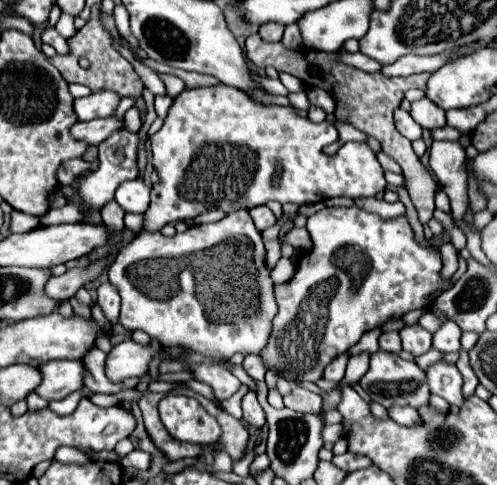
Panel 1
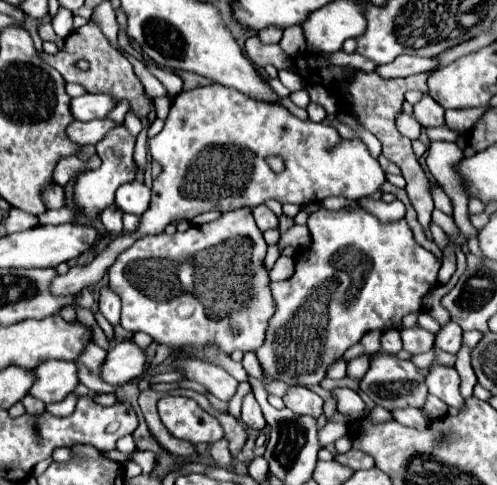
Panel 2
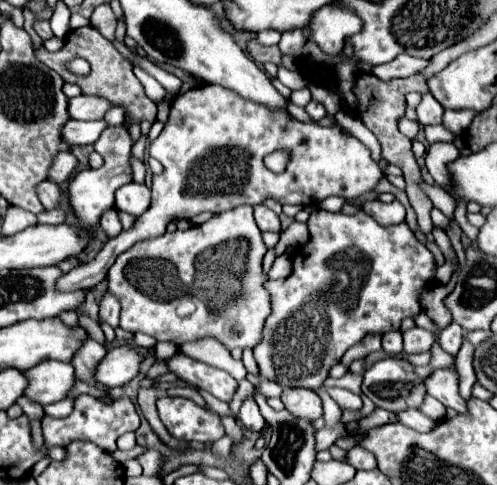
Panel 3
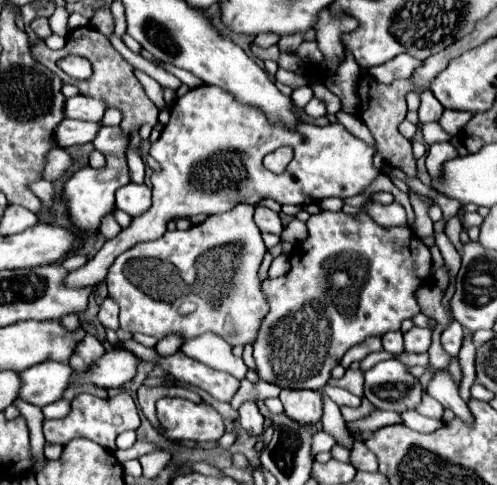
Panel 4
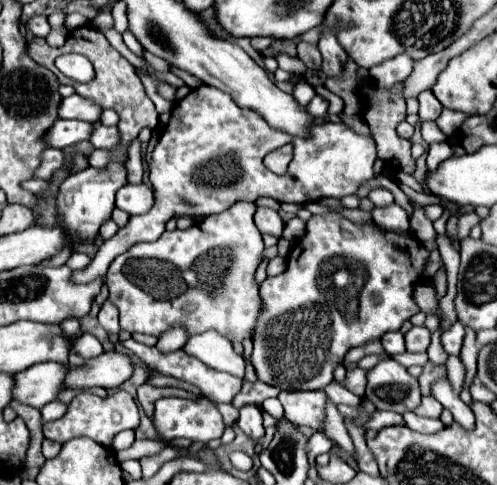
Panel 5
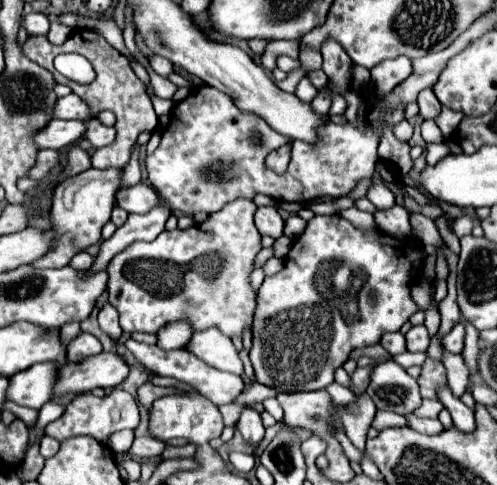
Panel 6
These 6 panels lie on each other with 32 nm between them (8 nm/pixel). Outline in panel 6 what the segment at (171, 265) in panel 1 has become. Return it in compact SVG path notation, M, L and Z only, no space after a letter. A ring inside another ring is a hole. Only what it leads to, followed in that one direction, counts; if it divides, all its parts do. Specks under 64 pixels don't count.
M236 198L228 202L222 212L210 214L210 218L202 224L194 224L188 230L166 230L152 242L136 242L124 248L124 252L118 252L108 264L108 292L110 304L120 314L122 330L128 334L156 334L164 324L184 318L192 324L194 330L218 326L226 336L240 336L242 330L252 324L252 314L256 308L256 292L250 288L248 282L254 256L260 250L260 234L252 220L254 212L256 204L252 200Z

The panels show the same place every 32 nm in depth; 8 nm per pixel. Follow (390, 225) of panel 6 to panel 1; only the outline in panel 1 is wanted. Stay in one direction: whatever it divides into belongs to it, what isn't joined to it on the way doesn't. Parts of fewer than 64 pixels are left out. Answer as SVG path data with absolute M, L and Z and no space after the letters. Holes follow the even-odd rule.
M356 198L354 202L356 202L358 208L366 210L366 212L372 212L372 214L378 214L382 220L392 220L392 218L404 214L404 208L400 206L400 200L390 204L390 202L378 200L378 198Z

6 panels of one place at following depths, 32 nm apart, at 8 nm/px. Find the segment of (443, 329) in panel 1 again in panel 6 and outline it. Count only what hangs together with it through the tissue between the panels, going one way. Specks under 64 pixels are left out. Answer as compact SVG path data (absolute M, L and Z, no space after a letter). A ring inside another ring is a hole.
M456 324L442 340L444 348L454 352L454 354L460 354L462 348L464 348L464 324Z

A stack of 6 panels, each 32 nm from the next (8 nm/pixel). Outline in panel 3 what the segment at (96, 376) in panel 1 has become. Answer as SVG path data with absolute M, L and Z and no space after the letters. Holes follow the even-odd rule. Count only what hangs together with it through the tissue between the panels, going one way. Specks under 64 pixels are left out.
M86 338L84 344L82 344L82 348L80 348L80 350L74 354L74 358L72 358L72 366L74 366L74 370L76 370L76 378L82 380L82 382L86 382L86 384L104 388L104 386L96 384L96 382L92 380L94 368L96 368L96 364L104 358L104 354L106 354L106 348L104 348L102 344L98 344L94 338Z

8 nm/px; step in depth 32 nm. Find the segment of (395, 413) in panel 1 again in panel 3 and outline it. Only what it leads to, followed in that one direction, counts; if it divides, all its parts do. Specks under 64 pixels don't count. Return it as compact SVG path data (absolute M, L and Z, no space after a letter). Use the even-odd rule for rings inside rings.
M408 408L408 410L404 410L404 412L398 412L398 420L400 420L404 426L414 428L414 430L418 430L418 432L430 432L430 428L436 428L436 420L424 416L422 412L412 410L412 408Z

